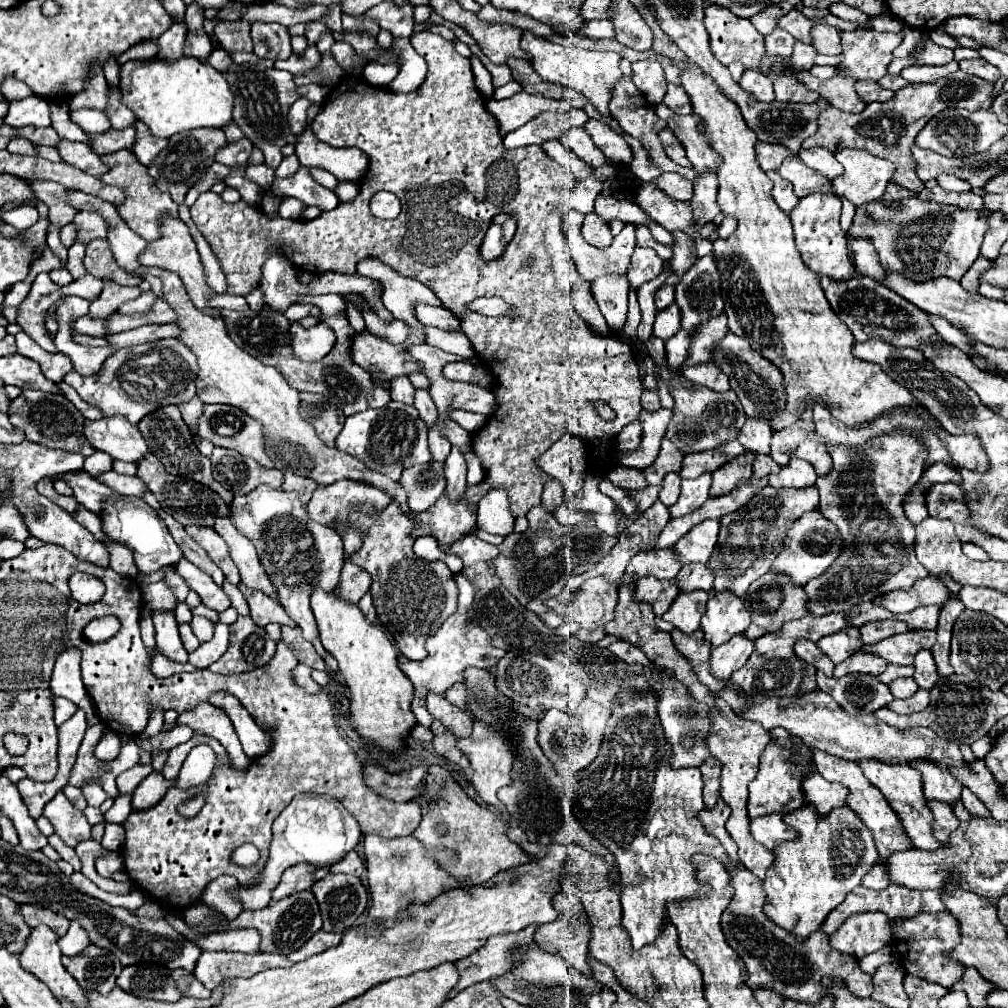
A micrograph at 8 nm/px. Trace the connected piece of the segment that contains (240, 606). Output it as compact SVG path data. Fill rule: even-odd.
M224 581L224 585L222 585L222 589L224 589L226 595L230 597L230 601L232 601L232 605L238 609L238 613L240 613L240 615L248 615L248 605L246 605L246 599L244 599L242 591L240 591L236 585L230 585L230 583L226 583L226 581Z

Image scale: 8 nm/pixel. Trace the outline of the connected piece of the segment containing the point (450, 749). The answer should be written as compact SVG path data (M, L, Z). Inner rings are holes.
M434 721L430 731L434 733L434 739L432 739L432 745L436 749L438 755L450 759L452 763L460 765L462 769L468 769L470 767L470 761L466 759L466 755L462 755L458 749L456 749L456 737L450 735L450 731L440 723L440 721Z

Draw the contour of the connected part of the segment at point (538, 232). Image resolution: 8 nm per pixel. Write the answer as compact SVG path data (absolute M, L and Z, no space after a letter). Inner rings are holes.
M424 31L424 33L414 33L414 35L412 35L412 47L414 47L414 49L426 59L426 63L428 63L426 81L420 85L418 91L406 93L406 95L398 95L398 93L392 93L390 89L384 89L384 87L372 87L370 83L366 83L366 81L360 79L360 77L346 77L342 83L338 83L338 85L330 91L330 95L328 95L328 99L326 99L322 111L320 111L320 113L316 115L316 119L310 123L310 129L312 129L312 133L316 135L318 141L328 143L330 147L358 147L360 151L364 151L364 153L368 155L368 171L366 171L364 177L358 181L360 193L358 193L358 197L356 197L354 201L350 201L350 203L340 203L336 209L324 211L320 217L316 217L316 219L312 219L312 221L304 221L304 219L302 219L302 221L292 221L292 219L282 219L282 217L272 217L272 219L268 219L260 209L248 207L244 201L238 201L238 203L224 203L220 195L216 195L214 191L208 191L208 193L202 193L202 195L196 199L196 203L190 207L190 213L192 213L194 223L198 225L198 229L200 229L202 235L206 237L206 241L210 243L210 247L216 251L216 255L218 255L218 259L220 259L220 265L222 265L222 269L224 269L224 273L226 273L226 279L228 279L228 293L232 293L232 295L246 295L246 293L250 293L250 291L260 283L260 277L262 277L262 263L264 263L264 259L266 259L266 255L268 255L270 251L282 251L282 253L284 253L298 269L310 271L310 273L314 273L314 271L316 271L316 273L326 273L326 271L336 271L336 273L356 273L356 265L358 265L360 259L376 257L376 259L380 259L382 263L386 263L386 265L390 265L392 269L396 269L400 275L418 279L418 281L424 283L426 287L430 287L430 289L434 291L434 295L438 295L438 299L442 299L442 307L446 307L448 311L454 311L454 313L462 319L462 331L464 331L466 337L470 339L470 343L472 343L476 355L482 359L482 363L484 363L484 365L494 373L494 377L500 381L500 383L494 385L494 395L496 395L496 403L498 403L494 415L490 415L490 417L488 417L488 423L486 423L480 431L476 431L476 433L472 435L472 447L474 447L474 453L478 455L478 459L482 461L482 467L484 467L484 471L486 471L486 479L484 479L480 485L468 487L466 495L468 495L470 507L476 507L478 501L482 499L482 495L486 495L490 489L494 489L494 487L504 487L504 489L508 489L508 493L510 493L510 511L514 513L514 517L520 517L520 515L526 515L530 507L534 507L534 505L540 503L542 487L544 487L544 483L546 483L546 479L548 479L548 475L534 463L534 459L536 459L540 453L544 453L544 451L546 451L560 435L564 435L564 433L570 431L570 433L582 437L584 441L588 441L588 443L591 443L594 446L589 453L589 470L604 473L604 471L608 471L610 467L614 466L615 463L613 462L614 460L612 460L613 454L611 452L612 448L611 446L607 446L608 444L606 443L612 442L612 437L618 435L620 429L622 429L624 425L636 421L636 419L638 419L638 413L640 413L640 379L638 379L638 367L636 367L636 361L634 361L636 347L634 347L634 343L624 343L624 341L620 341L618 335L600 337L600 335L592 333L592 331L588 329L588 325L580 319L580 315L574 311L574 307L562 297L560 291L556 291L554 283L550 283L550 277L548 277L550 265L548 265L548 253L546 253L546 245L544 245L544 219L546 219L548 213L554 211L554 205L556 205L556 191L558 191L558 185L562 183L562 181L560 181L560 171L562 171L560 165L558 165L556 161L552 161L552 159L544 153L544 149L542 149L540 145L530 145L530 147L520 147L520 149L506 149L506 147L504 147L502 137L500 137L500 133L498 133L498 123L496 123L496 119L494 119L494 117L488 113L488 109L486 109L486 97L484 97L484 95L476 89L476 85L474 85L474 75L472 75L470 61L468 61L466 57L458 55L458 53L454 51L454 47L452 47L450 41L446 41L446 39L440 37L440 35L434 35L434 33L426 33L426 31ZM382 189L394 193L394 195L400 199L400 203L402 203L402 213L400 213L396 219L392 219L392 221L374 217L374 215L370 213L370 207L368 207L372 195L374 195L376 191L382 191ZM498 213L510 213L510 215L518 221L518 229L516 229L516 235L512 237L512 241L506 245L504 255L500 255L500 257L494 259L494 261L486 261L486 259L480 257L480 245L482 245L482 239L486 237L486 231L488 231L488 227L490 227L490 223L492 223L492 217L498 215ZM494 295L504 297L506 301L510 301L510 305L514 305L514 307L518 309L520 317L518 317L518 319L510 319L510 317L486 317L486 315L482 315L482 313L474 313L474 311L468 309L470 301L474 301L474 299L478 299L478 297L494 297ZM596 401L602 401L602 403L610 405L610 407L616 411L616 419L614 419L614 421L604 421L604 419L596 413L596 405L594 405Z

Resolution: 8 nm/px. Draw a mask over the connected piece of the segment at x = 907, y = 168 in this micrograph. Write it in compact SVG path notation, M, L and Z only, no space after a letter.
M956 71L938 83L924 83L924 85L906 85L904 89L896 91L894 99L888 103L872 105L872 111L862 111L858 115L848 115L838 109L820 111L818 117L818 133L812 135L802 143L802 149L816 149L822 147L830 153L838 153L842 149L858 149L870 151L870 155L878 155L882 159L890 159L896 165L892 181L910 191L922 191L924 183L918 179L914 161L910 155L910 143L920 133L920 129L928 123L930 117L940 113L948 107L964 107L968 111L990 109L996 99L996 91L992 83L986 83L980 77L968 75L964 71Z

